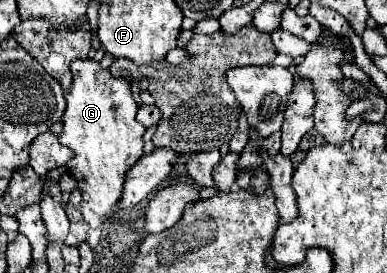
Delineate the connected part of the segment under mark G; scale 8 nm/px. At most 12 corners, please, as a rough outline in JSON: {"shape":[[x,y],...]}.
{"shape":[[71,63],[61,145],[83,219],[115,255],[141,231],[117,217],[145,127],[127,79]]}

